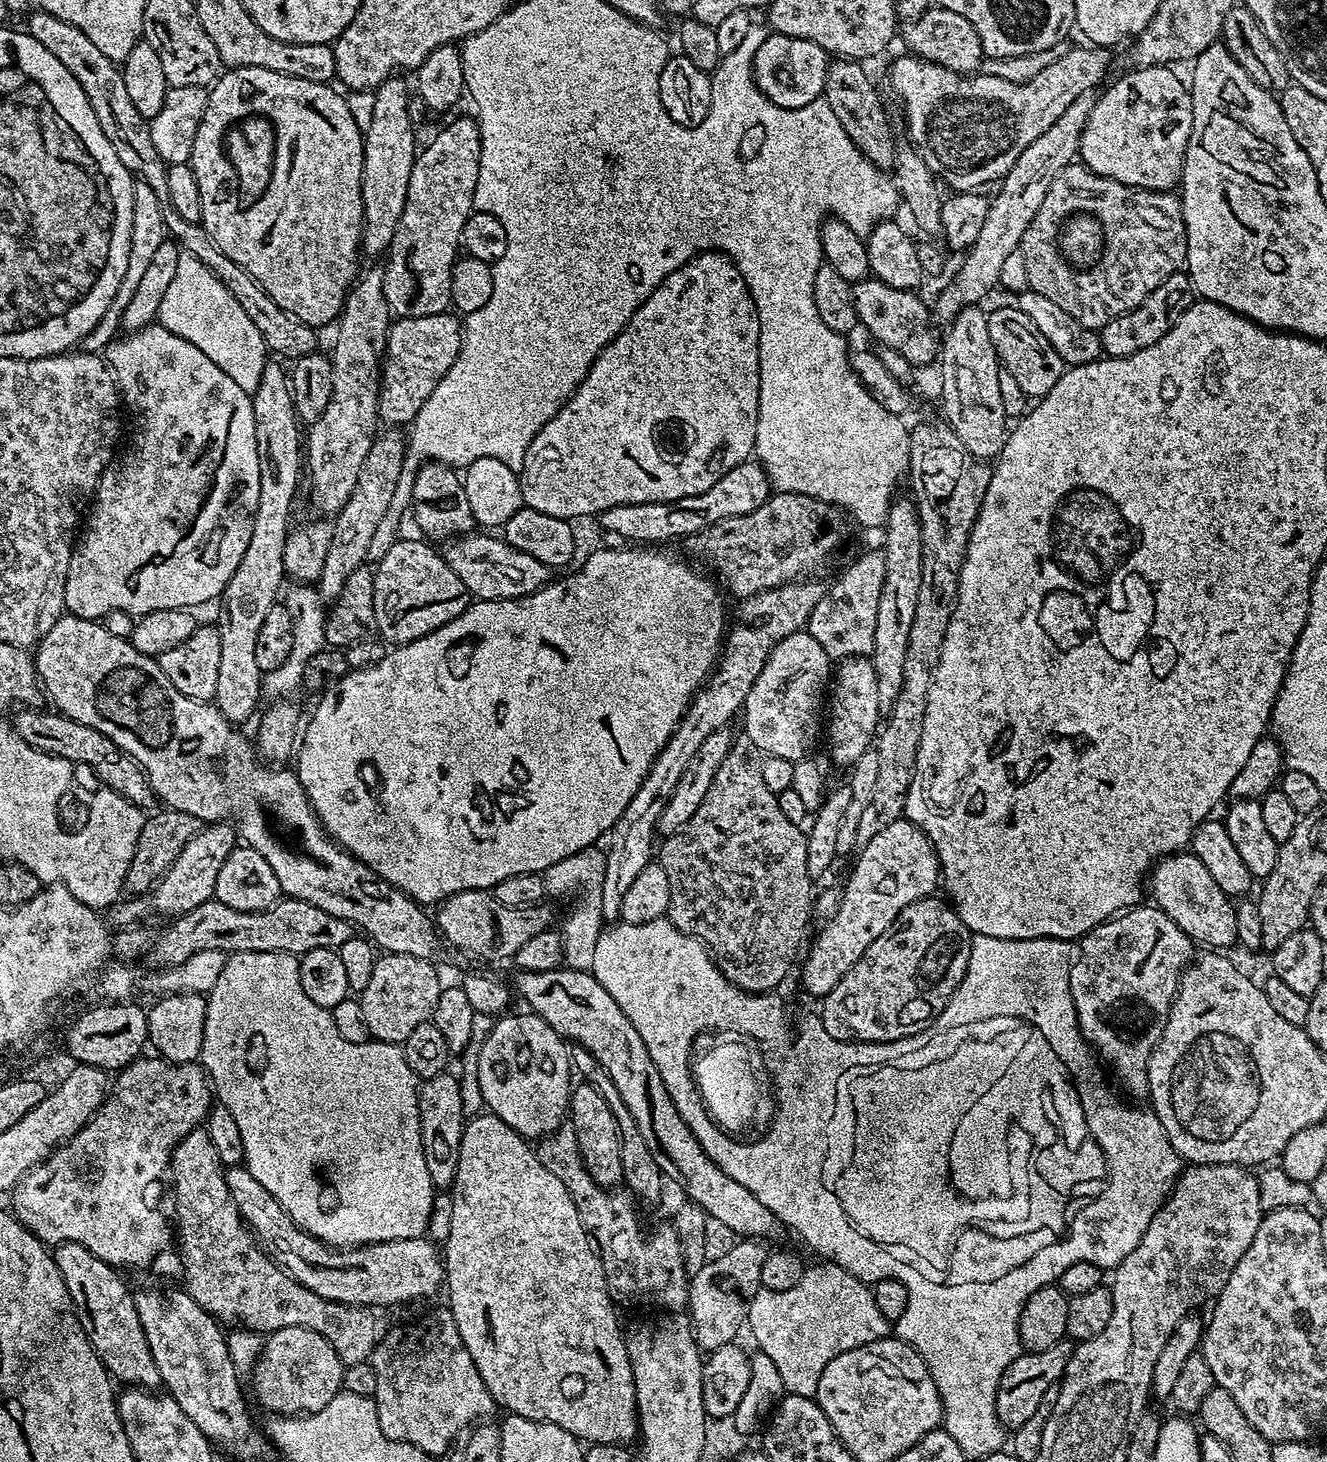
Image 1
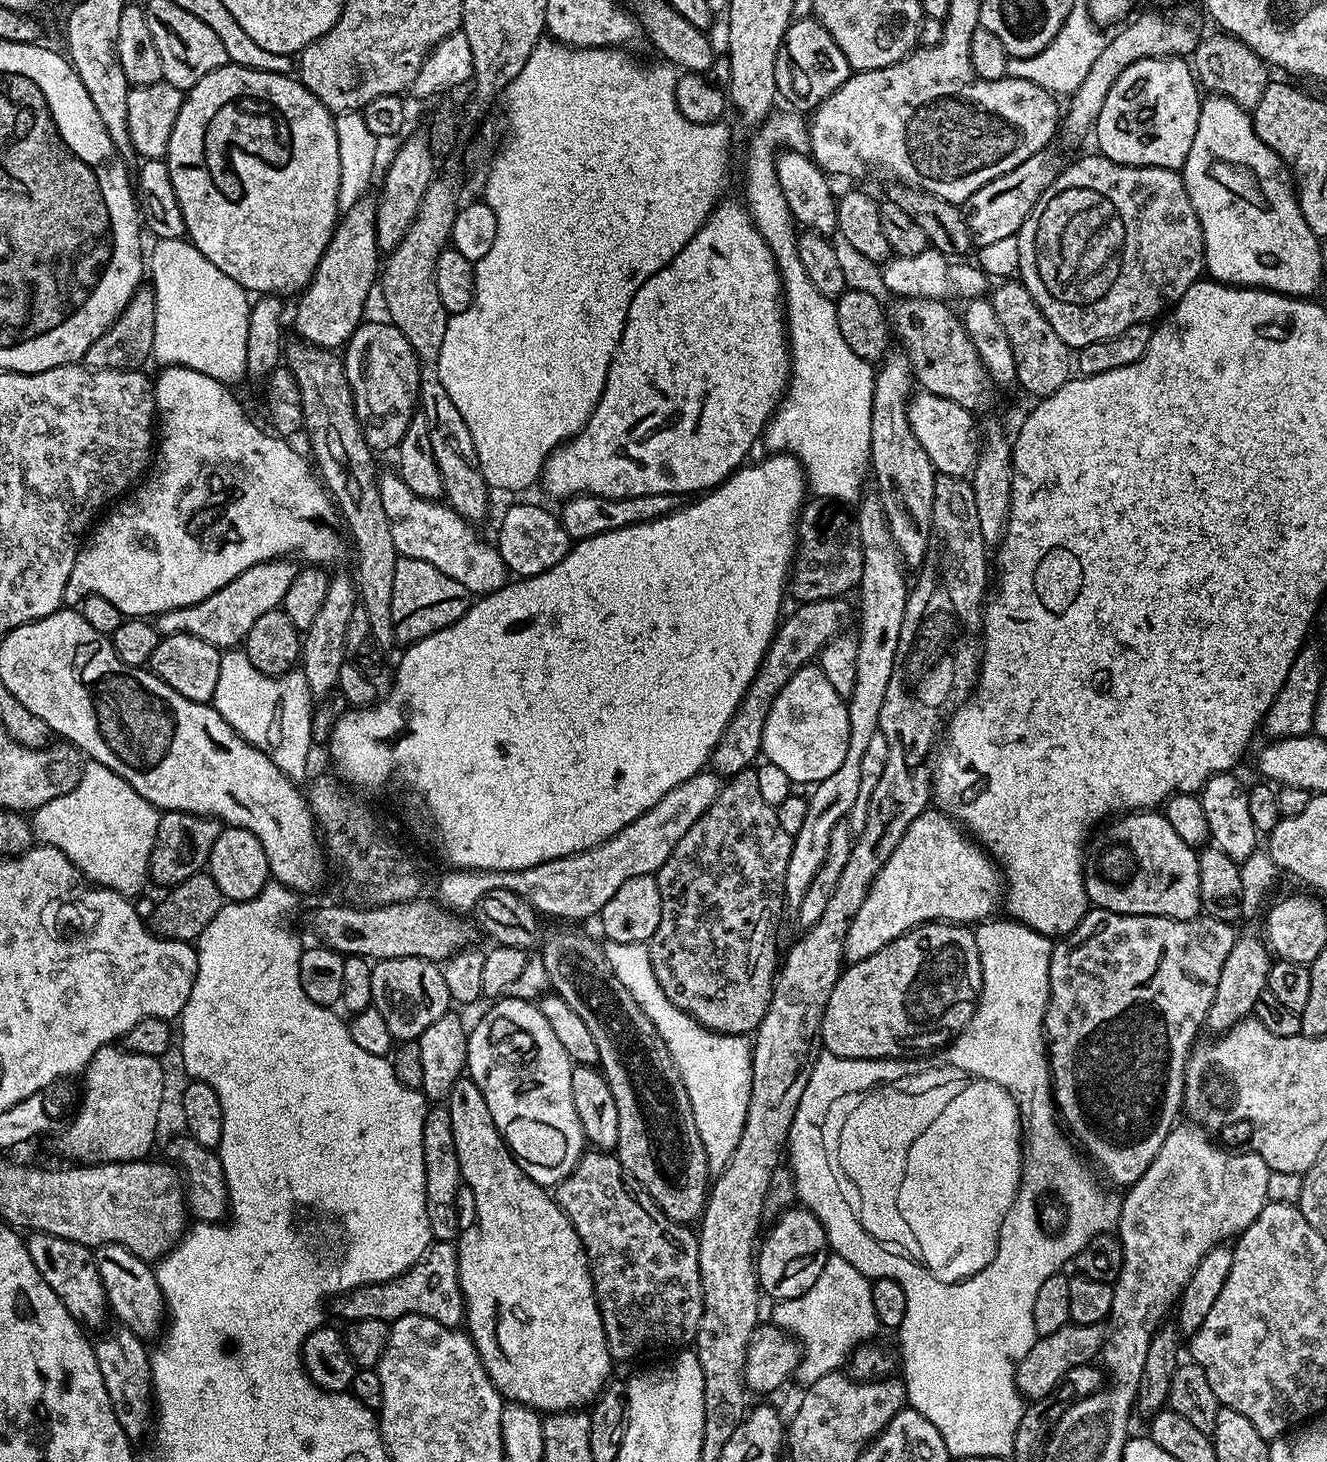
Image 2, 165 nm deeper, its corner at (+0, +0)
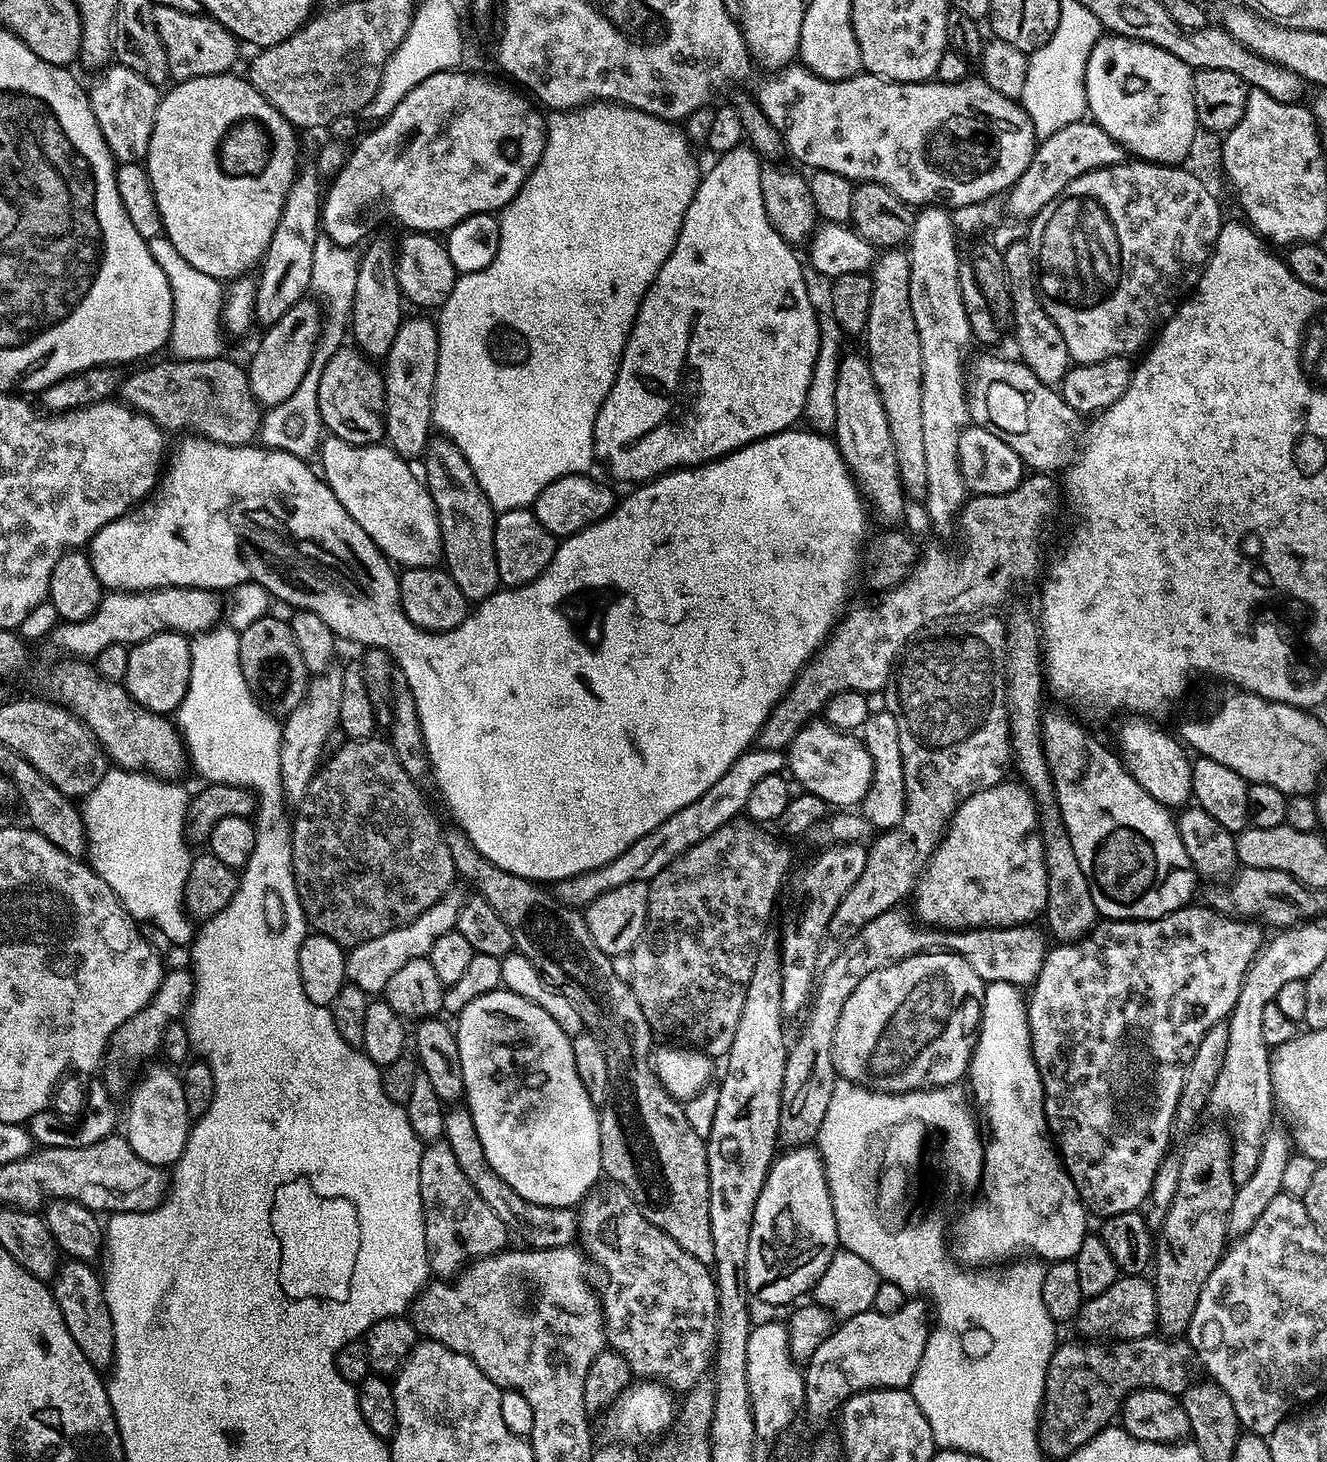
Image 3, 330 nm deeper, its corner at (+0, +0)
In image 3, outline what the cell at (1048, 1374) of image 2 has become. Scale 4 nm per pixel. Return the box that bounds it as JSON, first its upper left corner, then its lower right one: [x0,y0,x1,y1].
[1074,1275,1157,1340]

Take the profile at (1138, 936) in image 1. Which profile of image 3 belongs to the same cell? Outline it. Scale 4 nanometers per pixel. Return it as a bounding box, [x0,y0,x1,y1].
[1026,906,1262,1218]

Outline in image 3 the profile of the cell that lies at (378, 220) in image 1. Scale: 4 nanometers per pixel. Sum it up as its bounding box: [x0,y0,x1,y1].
[246,298,321,409]

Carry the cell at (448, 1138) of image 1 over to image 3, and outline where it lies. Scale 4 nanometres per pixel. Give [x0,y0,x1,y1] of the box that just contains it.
[418,1138,510,1278]

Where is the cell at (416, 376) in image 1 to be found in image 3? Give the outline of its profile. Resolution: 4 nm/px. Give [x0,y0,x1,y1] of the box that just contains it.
[316,346,385,444]

